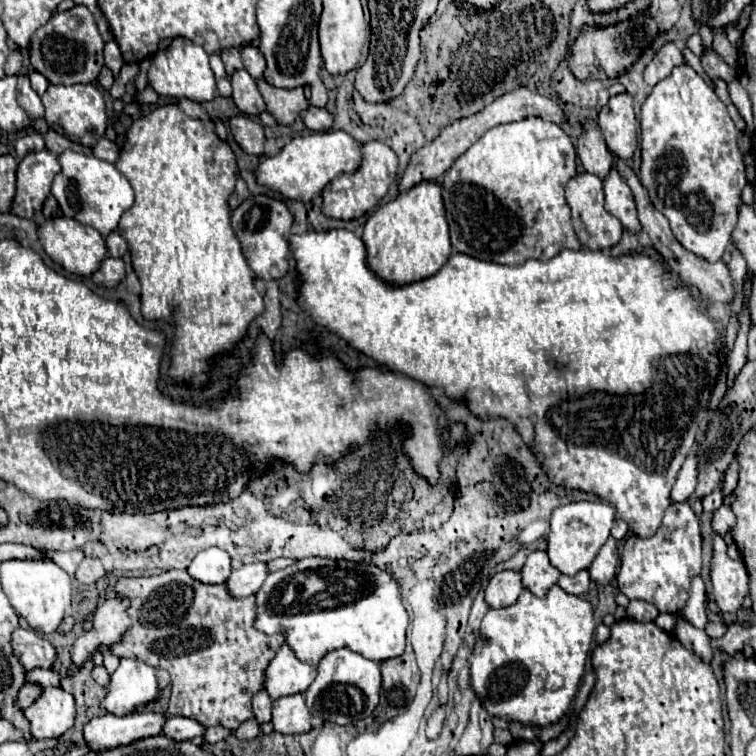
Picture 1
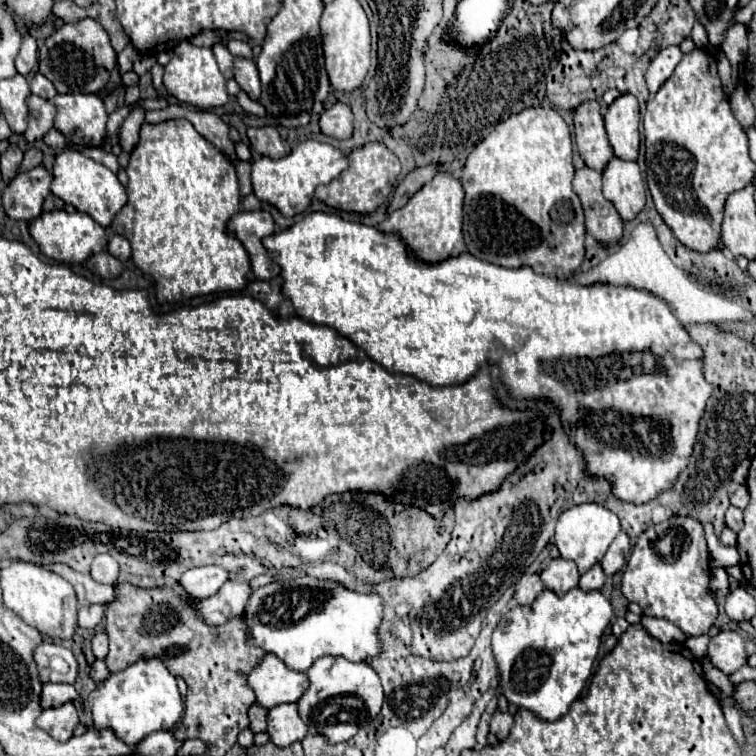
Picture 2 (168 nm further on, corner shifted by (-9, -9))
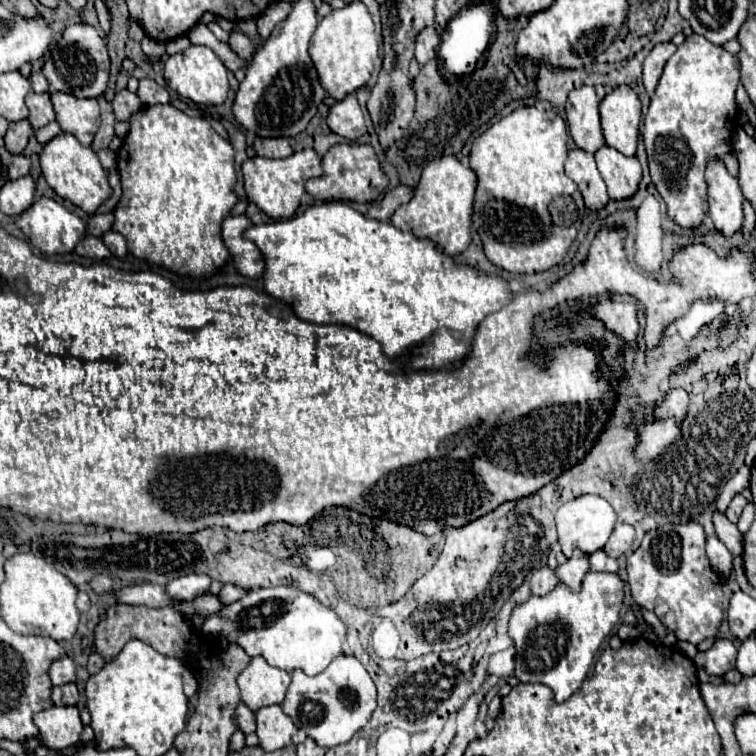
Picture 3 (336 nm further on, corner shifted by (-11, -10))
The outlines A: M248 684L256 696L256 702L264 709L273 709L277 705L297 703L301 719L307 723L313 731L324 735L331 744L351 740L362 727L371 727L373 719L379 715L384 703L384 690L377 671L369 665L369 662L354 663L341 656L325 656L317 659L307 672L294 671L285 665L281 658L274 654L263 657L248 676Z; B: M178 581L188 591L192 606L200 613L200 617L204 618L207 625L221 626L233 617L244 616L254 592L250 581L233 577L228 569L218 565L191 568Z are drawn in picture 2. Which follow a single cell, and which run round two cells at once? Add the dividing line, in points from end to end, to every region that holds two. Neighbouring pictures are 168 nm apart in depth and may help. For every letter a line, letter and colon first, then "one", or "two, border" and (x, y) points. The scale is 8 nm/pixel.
A: two, border (306, 672), (305, 674), (309, 681), (308, 687), (295, 702)
B: two, border (231, 575), (211, 596), (206, 598), (194, 597), (191, 599)

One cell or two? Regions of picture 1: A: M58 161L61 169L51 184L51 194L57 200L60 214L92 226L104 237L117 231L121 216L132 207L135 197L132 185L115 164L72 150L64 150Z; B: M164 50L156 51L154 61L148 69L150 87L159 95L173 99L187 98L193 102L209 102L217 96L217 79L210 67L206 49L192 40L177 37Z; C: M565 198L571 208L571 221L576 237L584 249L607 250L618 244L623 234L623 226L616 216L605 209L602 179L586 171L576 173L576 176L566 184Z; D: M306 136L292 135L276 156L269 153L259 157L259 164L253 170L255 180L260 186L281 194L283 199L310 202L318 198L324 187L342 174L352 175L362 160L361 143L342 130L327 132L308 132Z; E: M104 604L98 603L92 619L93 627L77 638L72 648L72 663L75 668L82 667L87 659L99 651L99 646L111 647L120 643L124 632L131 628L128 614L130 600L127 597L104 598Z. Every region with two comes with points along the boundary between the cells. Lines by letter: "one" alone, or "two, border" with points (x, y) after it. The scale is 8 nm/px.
A: one
B: one
C: one
D: one
E: one

